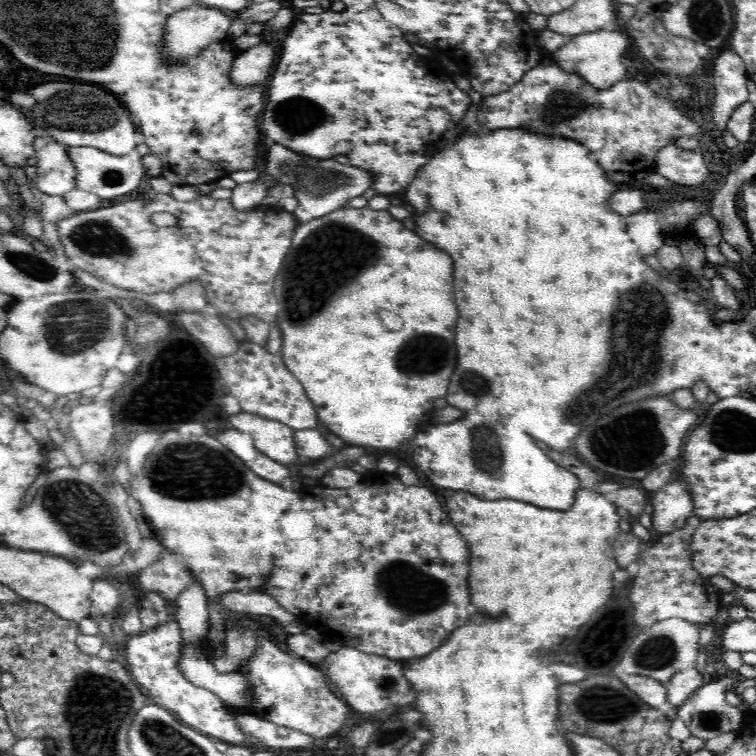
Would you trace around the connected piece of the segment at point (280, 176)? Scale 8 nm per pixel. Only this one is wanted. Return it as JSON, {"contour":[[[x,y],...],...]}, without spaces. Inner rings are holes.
{"contour":[[[274,144],[266,150],[264,157],[266,172],[276,179],[276,184],[289,184],[294,189],[294,198],[298,206],[292,215],[302,218],[302,222],[326,216],[329,212],[346,206],[348,200],[355,196],[362,196],[368,188],[373,186],[371,172],[362,170],[351,163],[342,164],[333,158],[314,158],[300,152],[294,152],[281,144]]]}

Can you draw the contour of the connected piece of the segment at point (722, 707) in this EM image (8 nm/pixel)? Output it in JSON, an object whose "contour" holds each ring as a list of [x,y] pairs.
{"contour":[[[724,676],[716,681],[705,682],[696,692],[677,708],[677,718],[683,720],[691,732],[691,736],[703,740],[716,738],[725,732],[736,731],[743,721],[744,710],[731,706],[726,700],[726,691],[737,682],[736,677]]]}

